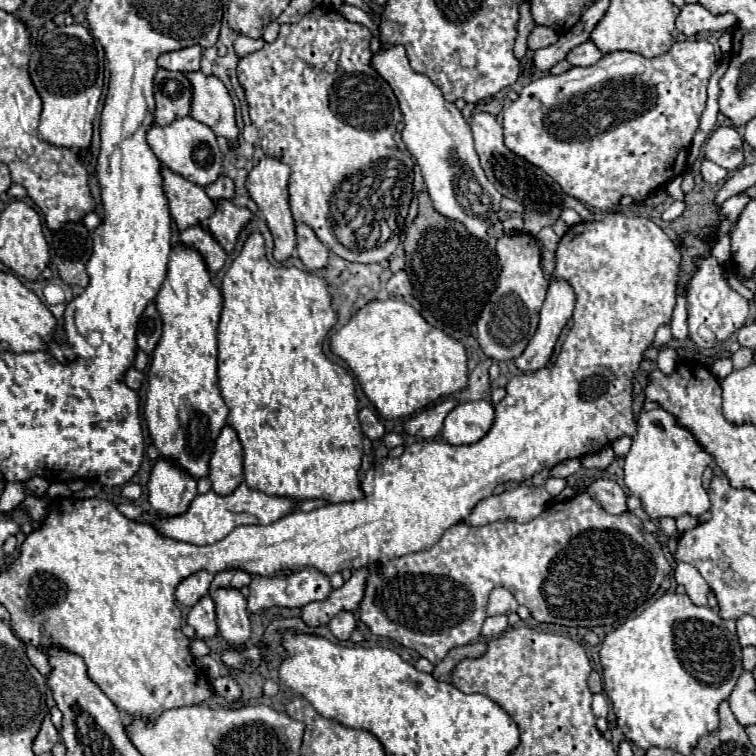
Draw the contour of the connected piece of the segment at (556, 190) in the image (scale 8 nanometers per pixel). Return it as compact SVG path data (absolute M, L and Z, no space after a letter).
M479 112L473 116L471 120L471 130L473 130L473 138L475 138L475 150L481 158L481 166L487 174L487 178L493 182L493 186L507 198L523 204L523 230L531 236L537 236L537 232L545 226L553 226L561 214L563 208L571 208L571 204L567 202L567 196L561 186L549 176L545 174L541 168L529 164L525 158L513 154L505 144L503 144L503 128L501 124L487 112Z

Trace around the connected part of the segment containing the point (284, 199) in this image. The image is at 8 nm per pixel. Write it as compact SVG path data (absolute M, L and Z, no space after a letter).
M263 158L259 160L259 164L249 172L247 176L247 190L249 196L257 202L261 216L265 218L273 240L275 240L275 260L277 262L285 262L287 258L291 258L295 254L297 248L297 238L295 238L295 220L291 216L289 210L289 192L287 192L287 184L289 184L289 176L291 176L291 168L287 164L283 164L277 158Z

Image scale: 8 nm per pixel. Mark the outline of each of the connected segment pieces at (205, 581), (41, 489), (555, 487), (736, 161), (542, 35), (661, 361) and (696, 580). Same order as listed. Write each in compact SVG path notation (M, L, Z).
M203 570L185 578L175 590L177 602L181 602L183 606L195 606L203 596L207 596L211 580L213 580L213 576L209 572L203 572Z
M35 476L35 478L27 480L25 484L27 484L27 488L31 488L31 490L33 490L37 496L45 496L47 486L49 486L49 482L47 482L45 478L41 478L41 476Z
M549 478L545 484L545 489L551 496L553 496L553 498L555 498L555 496L559 496L565 488L567 488L566 479Z
M719 126L707 138L705 158L725 170L737 170L743 162L743 138L733 126Z
M535 26L531 36L529 36L529 50L539 50L539 48L545 48L545 46L551 46L557 40L559 40L559 36L551 28Z
M663 347L659 349L657 367L664 374L671 375L676 366L677 353L674 349Z
M679 562L675 568L675 580L677 584L683 584L691 602L695 606L705 606L707 604L707 594L709 594L709 586L703 580L703 576L699 574L699 570L691 564Z

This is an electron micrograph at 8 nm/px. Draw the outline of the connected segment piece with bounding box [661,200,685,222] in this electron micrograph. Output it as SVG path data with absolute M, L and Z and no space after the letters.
M675 200L675 202L673 202L673 204L663 212L663 216L661 216L661 218L663 218L665 222L675 220L675 218L683 212L683 208L685 208L685 200Z

